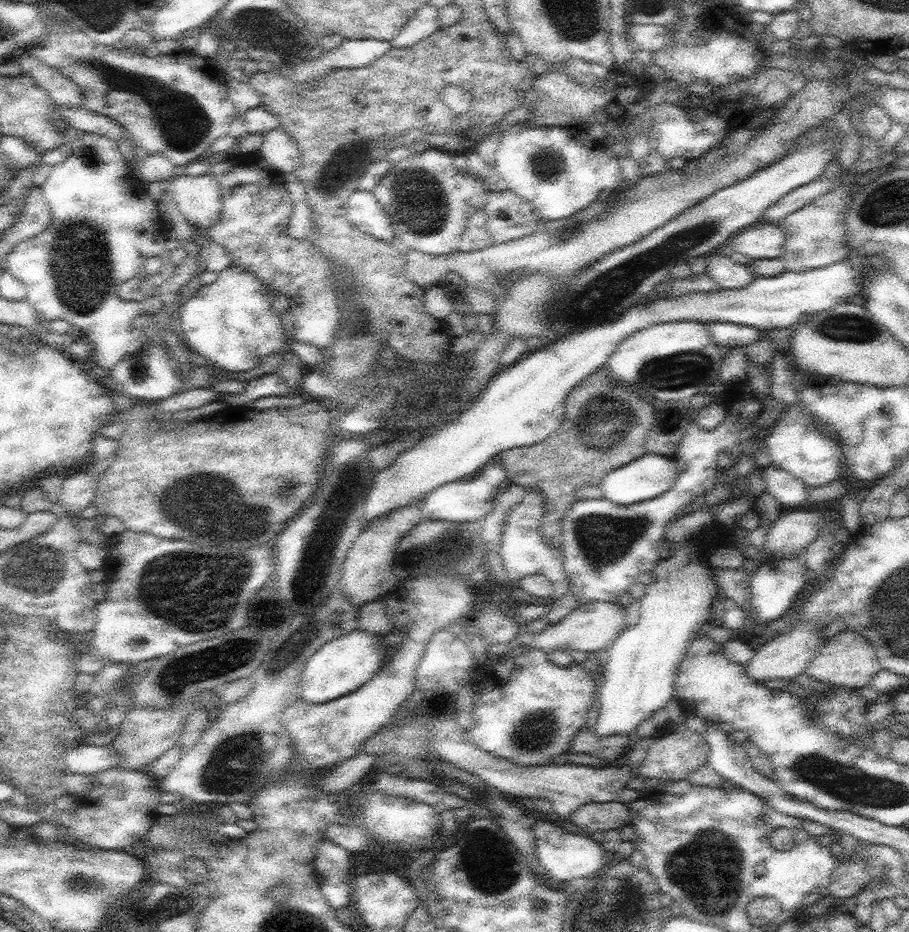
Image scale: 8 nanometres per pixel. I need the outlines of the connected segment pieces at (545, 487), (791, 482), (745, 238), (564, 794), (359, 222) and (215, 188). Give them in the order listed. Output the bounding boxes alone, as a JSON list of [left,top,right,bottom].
[[492,366,656,547],[763,464,810,511],[730,223,786,260],[361,710,639,819],[346,190,394,243],[164,173,222,233]]

